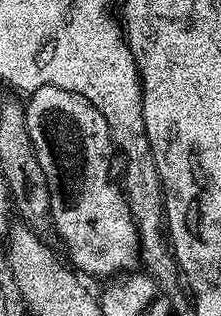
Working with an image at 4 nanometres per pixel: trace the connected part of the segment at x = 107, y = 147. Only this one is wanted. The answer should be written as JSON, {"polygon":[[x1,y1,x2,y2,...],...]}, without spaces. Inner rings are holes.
{"polygon":[[45,85,29,97,30,102,24,105,28,135,32,135,36,159,40,159,48,183,52,229,67,245,69,264,87,278,110,279,133,270,140,261,138,229,128,211,125,193,110,182,112,142,104,115,84,95,60,87]]}

